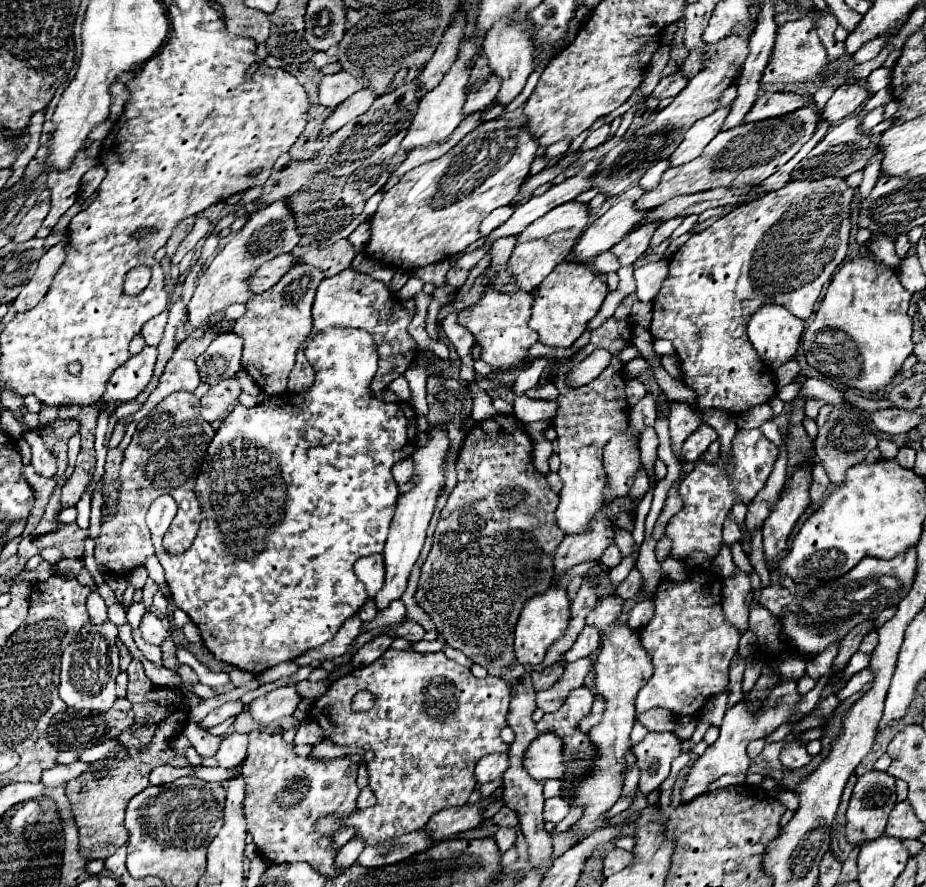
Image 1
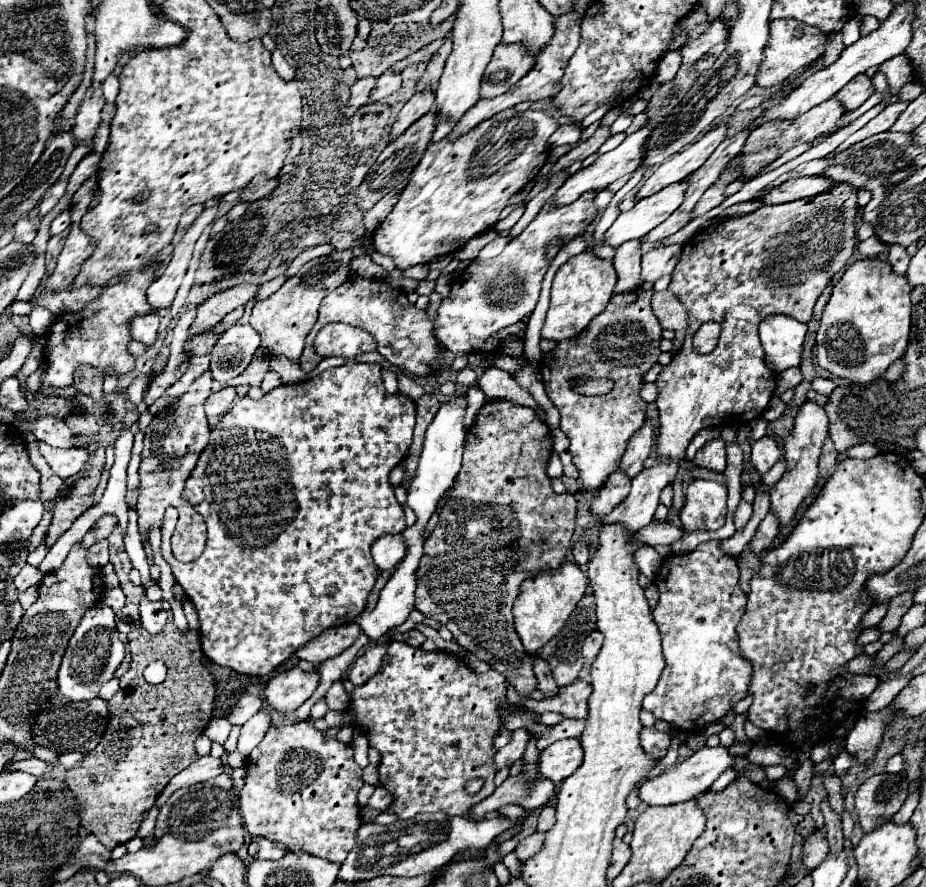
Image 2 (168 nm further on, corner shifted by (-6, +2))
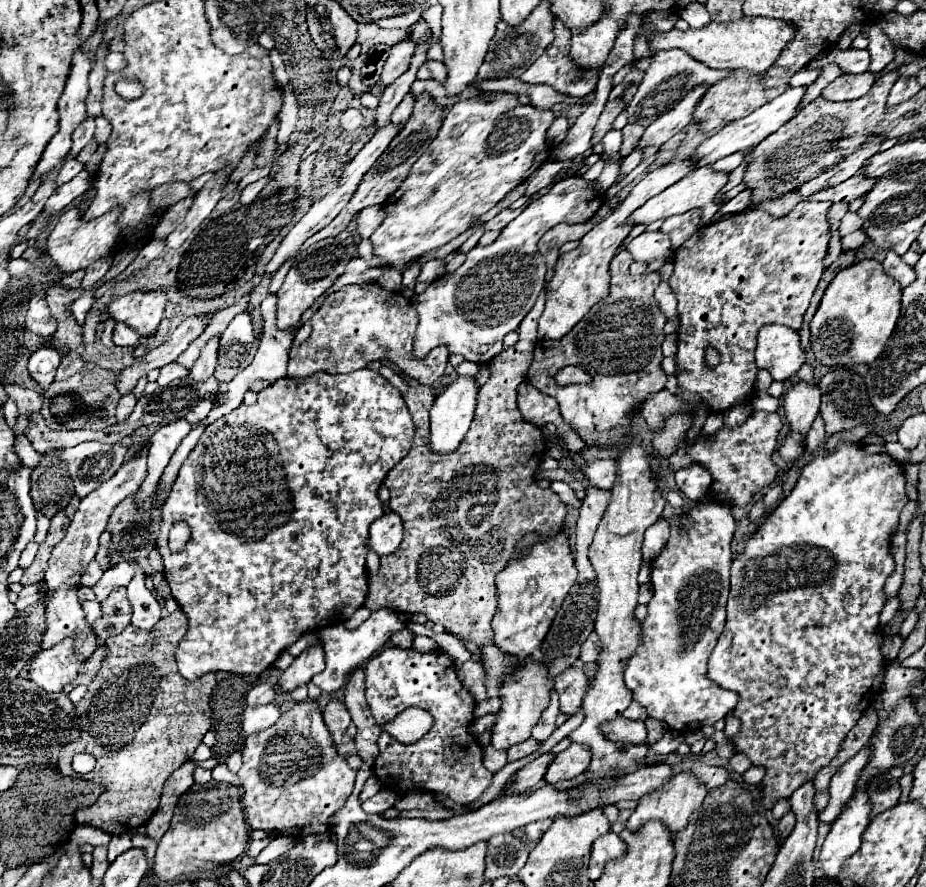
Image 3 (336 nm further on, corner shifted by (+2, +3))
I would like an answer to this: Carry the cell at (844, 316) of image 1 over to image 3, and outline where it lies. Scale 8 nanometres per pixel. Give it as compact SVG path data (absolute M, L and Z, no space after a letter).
M861 260L845 270L841 270L829 288L825 290L821 304L811 320L811 348L815 358L823 366L855 366L855 364L873 364L883 352L889 336L895 330L901 310L901 286L895 278L887 276L883 266L877 260Z

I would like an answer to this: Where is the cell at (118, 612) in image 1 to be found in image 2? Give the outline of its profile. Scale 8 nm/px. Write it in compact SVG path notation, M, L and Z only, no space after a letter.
M113 587L113 589L105 589L101 601L105 605L109 605L113 611L119 611L125 605L125 595L121 591L121 587Z

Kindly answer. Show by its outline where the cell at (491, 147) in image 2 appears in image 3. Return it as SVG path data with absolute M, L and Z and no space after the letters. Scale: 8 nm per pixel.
M495 92L489 102L465 100L455 104L451 110L447 110L437 138L429 144L427 152L419 156L409 176L403 180L403 188L397 192L397 196L391 198L385 220L371 234L373 252L381 258L383 264L391 264L403 272L421 254L441 248L449 240L457 238L547 160L545 132L553 120L555 116L551 110L523 106L515 94L503 92Z

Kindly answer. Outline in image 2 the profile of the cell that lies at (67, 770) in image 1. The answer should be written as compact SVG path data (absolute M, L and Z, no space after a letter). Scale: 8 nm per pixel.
M21 759L21 761L13 761L5 767L5 771L25 771L25 773L31 773L35 777L43 777L47 775L51 769L51 765L47 765L45 761L39 761L39 759Z

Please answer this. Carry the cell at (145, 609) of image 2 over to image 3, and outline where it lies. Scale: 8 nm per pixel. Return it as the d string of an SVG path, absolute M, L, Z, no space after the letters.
M129 560L129 564L135 570L135 576L127 586L127 598L129 598L131 606L133 606L131 624L135 628L141 628L141 630L151 630L161 618L161 604L147 590L147 586L145 586L147 576L145 576L141 564L137 560Z

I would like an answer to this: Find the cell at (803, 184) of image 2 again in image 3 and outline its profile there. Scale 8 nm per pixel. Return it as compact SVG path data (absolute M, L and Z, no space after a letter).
M857 174L857 176L851 176L849 180L841 182L841 184L835 184L833 188L825 188L825 190L819 190L803 200L829 200L829 202L851 202L859 196L863 196L867 192L867 188L873 186L873 180Z

